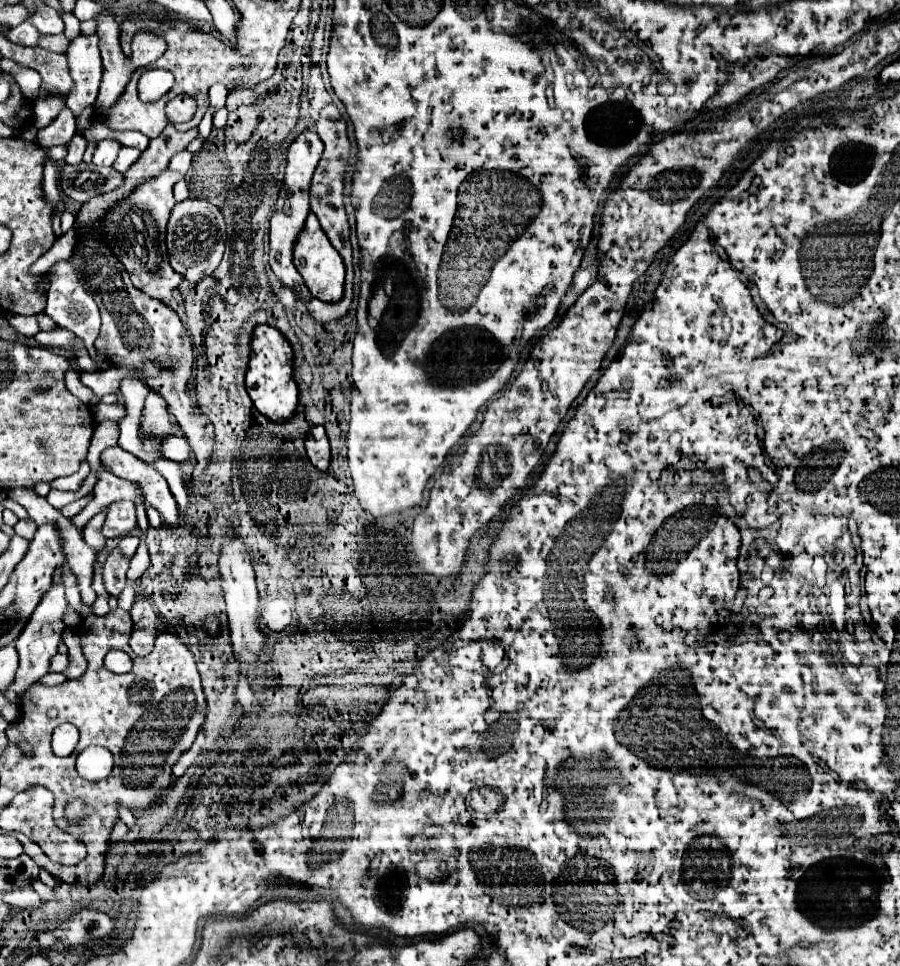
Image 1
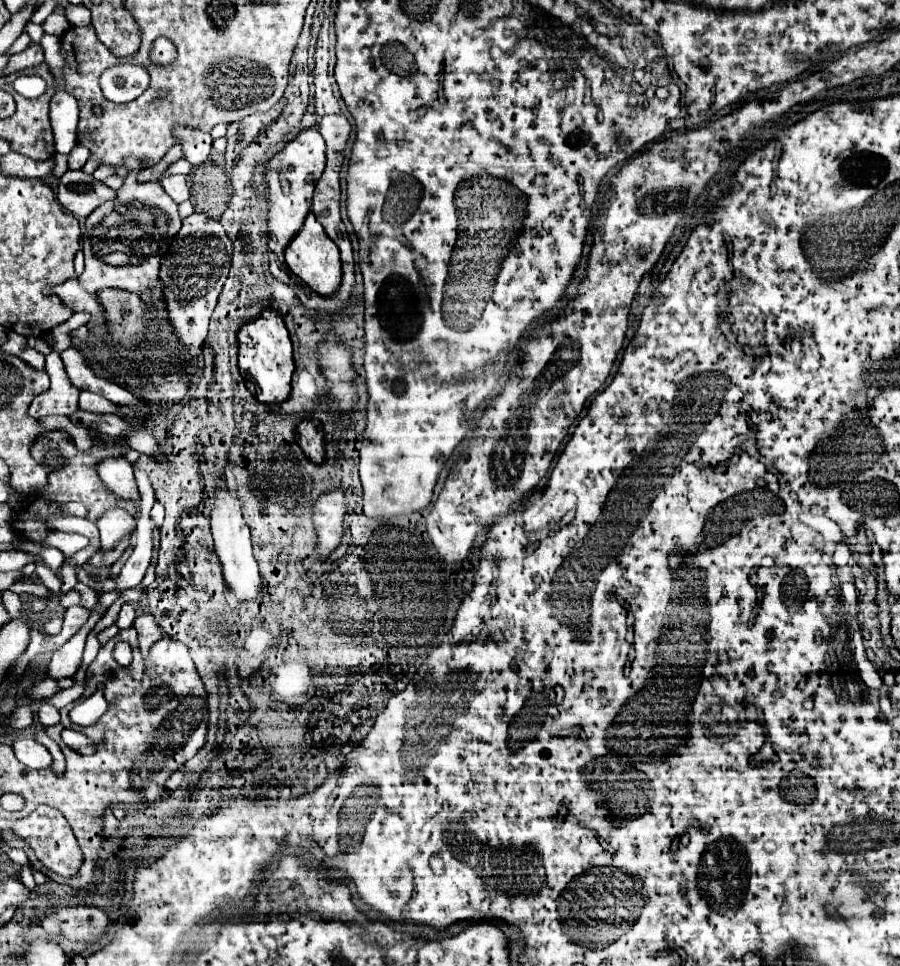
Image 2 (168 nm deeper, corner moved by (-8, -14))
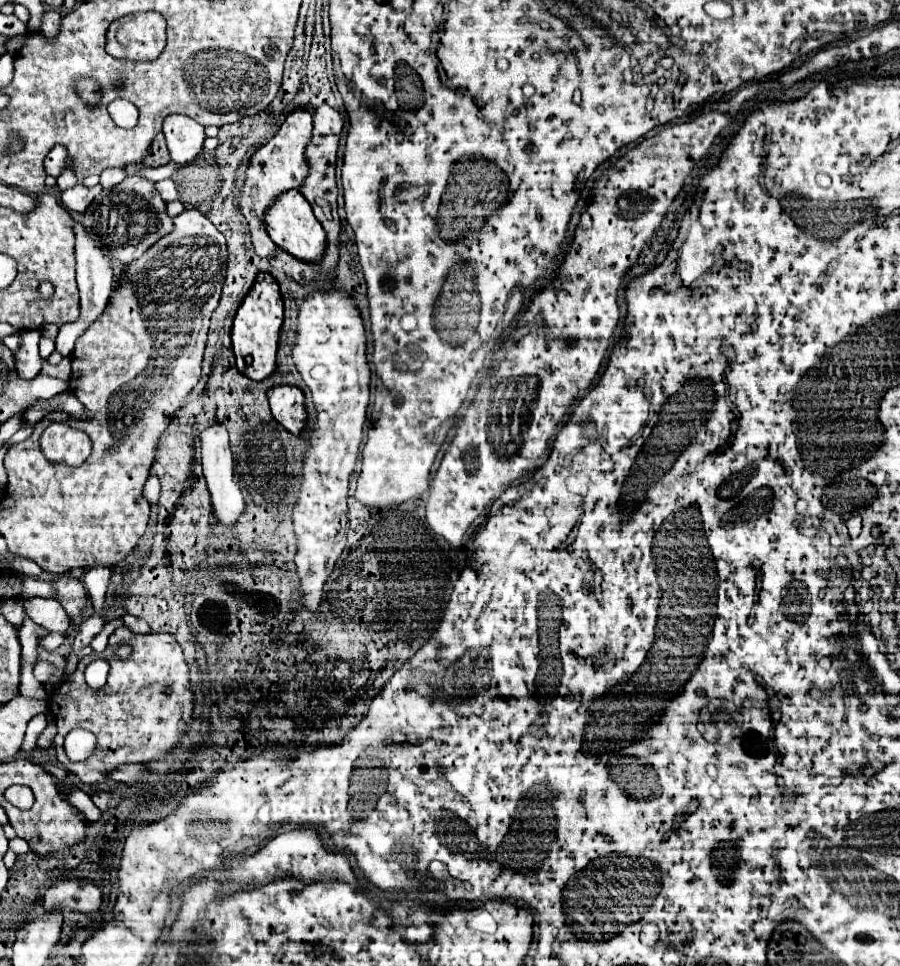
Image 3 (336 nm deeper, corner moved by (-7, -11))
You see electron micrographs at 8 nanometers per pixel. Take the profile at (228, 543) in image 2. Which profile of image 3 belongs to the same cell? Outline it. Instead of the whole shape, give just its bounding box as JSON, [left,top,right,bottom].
[200,420,244,528]

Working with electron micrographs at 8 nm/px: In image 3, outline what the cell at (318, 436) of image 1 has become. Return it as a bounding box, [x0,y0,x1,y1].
[268,384,306,434]

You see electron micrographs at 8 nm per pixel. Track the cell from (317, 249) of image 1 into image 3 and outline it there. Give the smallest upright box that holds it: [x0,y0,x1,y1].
[264,190,326,262]

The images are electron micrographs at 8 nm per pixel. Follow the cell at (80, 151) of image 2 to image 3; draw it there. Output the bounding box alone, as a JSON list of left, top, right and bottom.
[58,160,78,190]

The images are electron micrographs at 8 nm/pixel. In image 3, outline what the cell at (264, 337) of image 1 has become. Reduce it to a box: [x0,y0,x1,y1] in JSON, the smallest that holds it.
[232,272,284,380]

